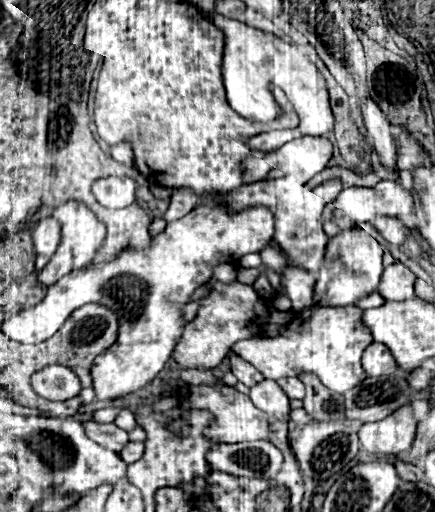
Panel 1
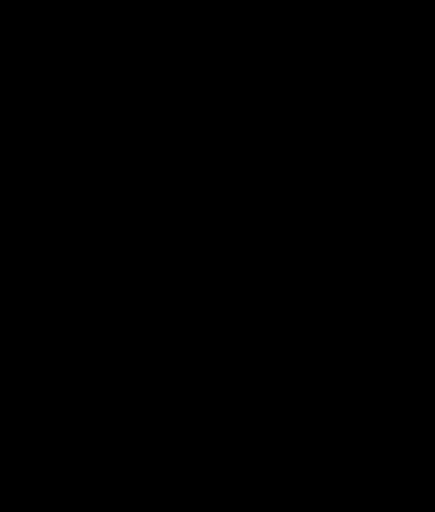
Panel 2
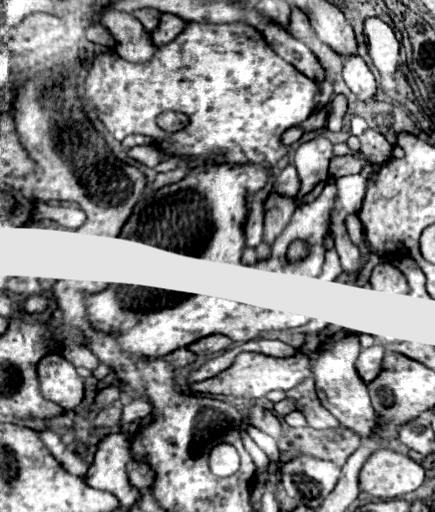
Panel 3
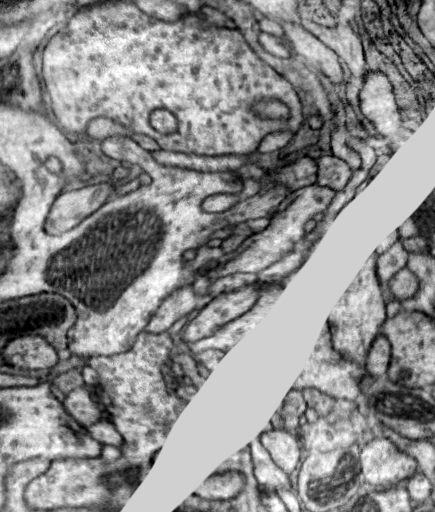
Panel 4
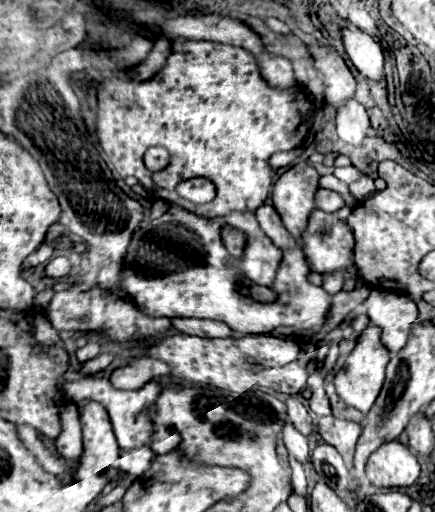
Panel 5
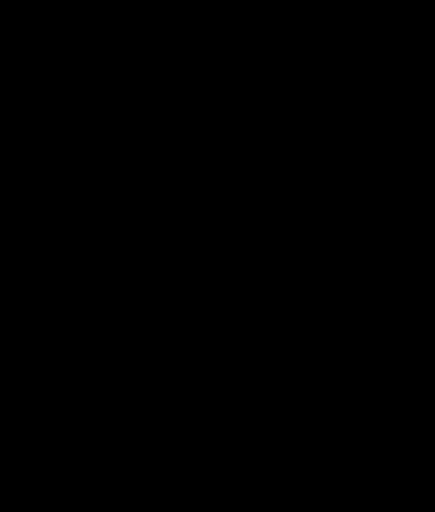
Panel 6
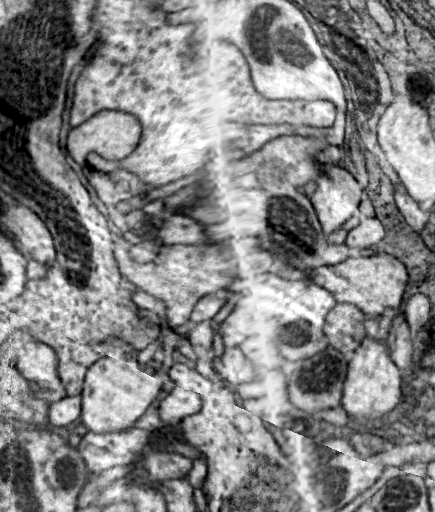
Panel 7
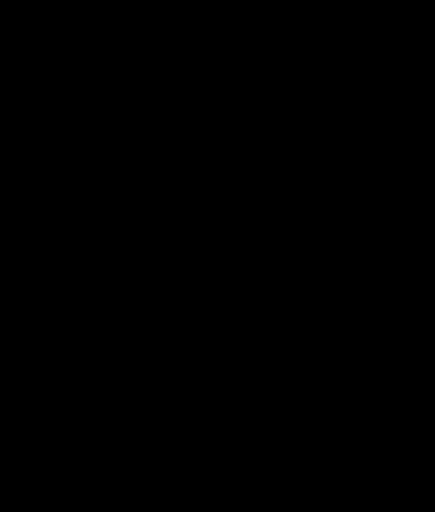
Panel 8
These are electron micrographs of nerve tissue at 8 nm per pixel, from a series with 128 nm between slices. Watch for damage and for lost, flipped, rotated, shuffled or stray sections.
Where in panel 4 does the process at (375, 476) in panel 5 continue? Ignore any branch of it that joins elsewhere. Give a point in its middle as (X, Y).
(380, 463)

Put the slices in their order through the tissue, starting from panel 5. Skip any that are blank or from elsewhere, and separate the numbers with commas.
5, 3, 4, 1, 7

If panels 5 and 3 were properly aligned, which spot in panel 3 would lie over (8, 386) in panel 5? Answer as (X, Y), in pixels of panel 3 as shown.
(20, 402)

